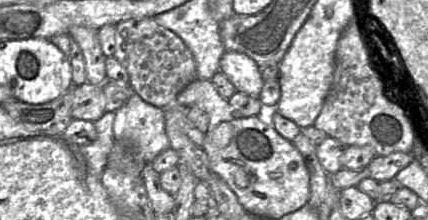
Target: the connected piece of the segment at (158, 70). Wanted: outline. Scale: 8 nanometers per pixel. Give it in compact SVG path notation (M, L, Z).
M153 17L129 19L116 25L116 49L114 54L127 70L129 84L136 94L148 104L163 108L191 82L197 79L197 68L193 54L184 41L173 31L159 25Z

